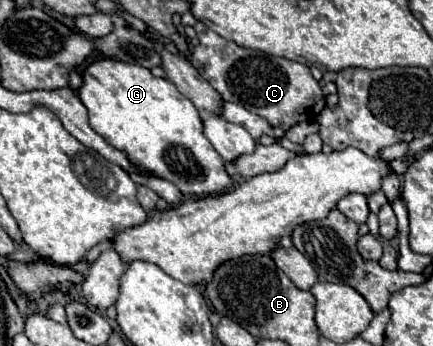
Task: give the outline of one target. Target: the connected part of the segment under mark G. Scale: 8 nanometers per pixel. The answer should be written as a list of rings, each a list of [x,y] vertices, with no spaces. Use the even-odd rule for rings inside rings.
[[[100,59],[84,71],[84,85],[78,91],[78,97],[90,113],[90,127],[100,137],[104,137],[114,149],[124,151],[128,155],[128,161],[142,173],[174,183],[182,191],[182,195],[188,197],[222,193],[222,189],[226,191],[232,185],[232,177],[226,173],[224,159],[204,137],[198,109],[170,81],[154,77],[148,69],[140,65],[130,65],[114,59]]]

